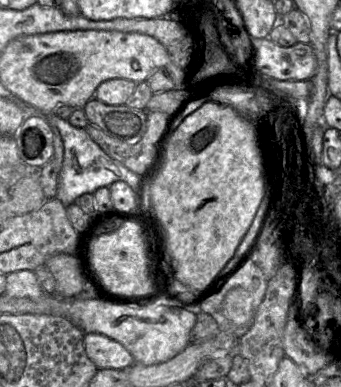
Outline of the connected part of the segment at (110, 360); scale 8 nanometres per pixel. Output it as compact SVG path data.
M85 333L84 346L87 356L98 370L121 370L131 367L135 362L121 343L100 333Z

